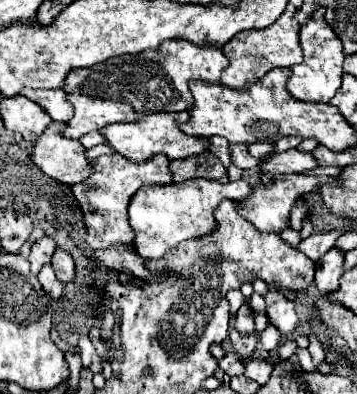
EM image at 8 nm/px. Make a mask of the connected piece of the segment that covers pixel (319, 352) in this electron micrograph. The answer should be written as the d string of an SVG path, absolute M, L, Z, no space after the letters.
M309 336L309 348L307 350L311 352L315 366L319 366L325 360L325 348L323 348L323 344L315 336Z

